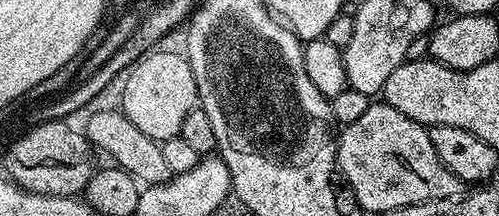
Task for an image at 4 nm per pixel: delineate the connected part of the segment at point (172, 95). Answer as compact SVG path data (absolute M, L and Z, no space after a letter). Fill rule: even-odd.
M152 50L126 72L121 110L145 137L162 141L179 134L185 117L199 102L199 90L186 54Z

